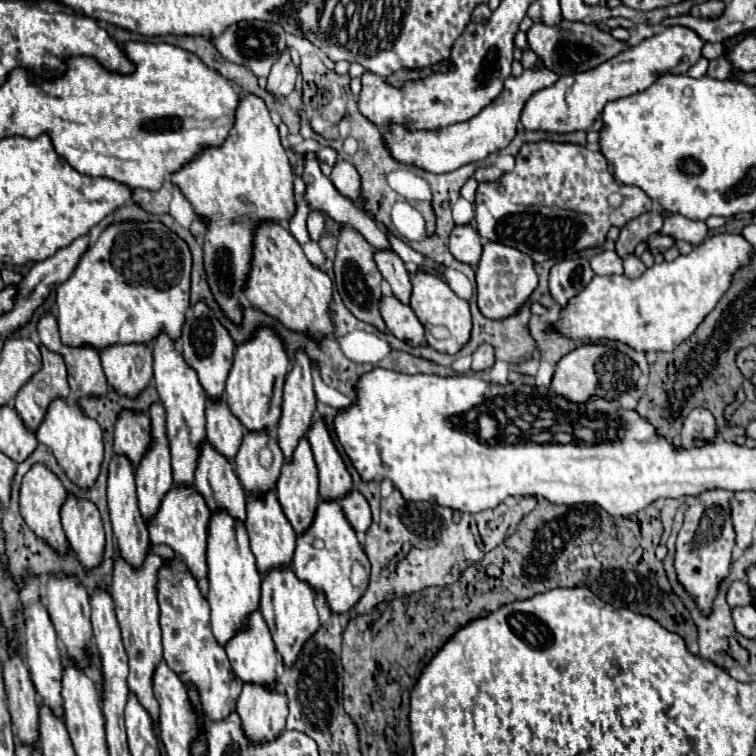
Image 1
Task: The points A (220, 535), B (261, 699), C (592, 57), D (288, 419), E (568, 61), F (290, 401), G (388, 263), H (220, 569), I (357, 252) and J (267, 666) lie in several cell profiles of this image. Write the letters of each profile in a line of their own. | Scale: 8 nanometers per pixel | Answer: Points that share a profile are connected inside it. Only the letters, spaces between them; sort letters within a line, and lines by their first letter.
A H
B
C E
D F
G
I
J

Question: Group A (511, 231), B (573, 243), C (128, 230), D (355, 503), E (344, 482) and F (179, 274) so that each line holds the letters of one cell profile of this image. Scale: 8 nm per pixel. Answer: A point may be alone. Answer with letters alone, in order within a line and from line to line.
A B
C F
D
E

